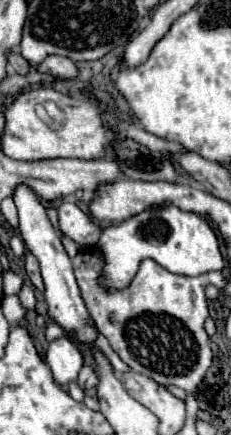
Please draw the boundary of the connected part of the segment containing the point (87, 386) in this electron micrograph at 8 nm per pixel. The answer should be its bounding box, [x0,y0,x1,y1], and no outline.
[77,366,97,394]

